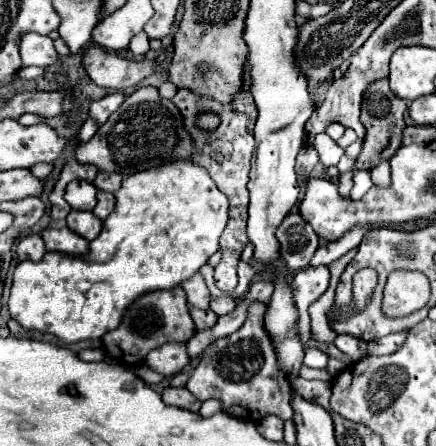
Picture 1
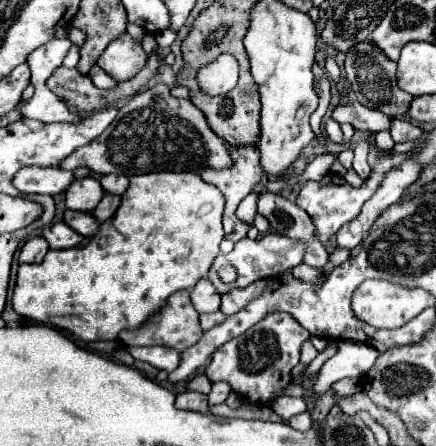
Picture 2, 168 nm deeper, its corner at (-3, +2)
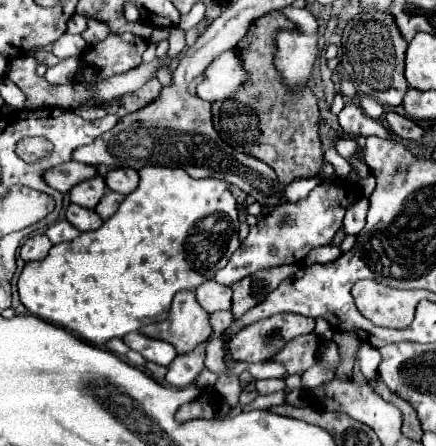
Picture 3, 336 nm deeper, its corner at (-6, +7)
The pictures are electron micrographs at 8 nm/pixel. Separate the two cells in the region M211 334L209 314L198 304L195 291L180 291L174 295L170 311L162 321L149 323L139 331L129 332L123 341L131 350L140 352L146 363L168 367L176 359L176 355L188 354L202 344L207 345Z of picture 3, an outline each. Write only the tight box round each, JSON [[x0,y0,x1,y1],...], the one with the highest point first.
[[139,291,212,355],[123,331,177,366]]

